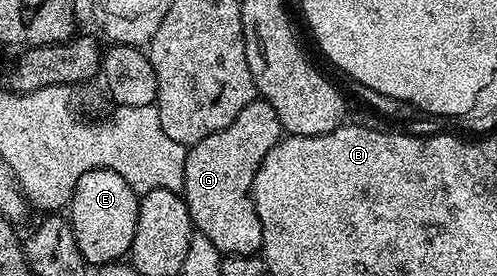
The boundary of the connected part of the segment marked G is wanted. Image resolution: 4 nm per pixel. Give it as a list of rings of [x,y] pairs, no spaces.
[[[255,98],[226,129],[202,137],[188,147],[184,170],[184,204],[192,218],[192,226],[205,234],[222,256],[256,255],[264,246],[262,221],[252,200],[254,177],[270,149],[280,142],[282,128],[278,113],[265,99]]]

